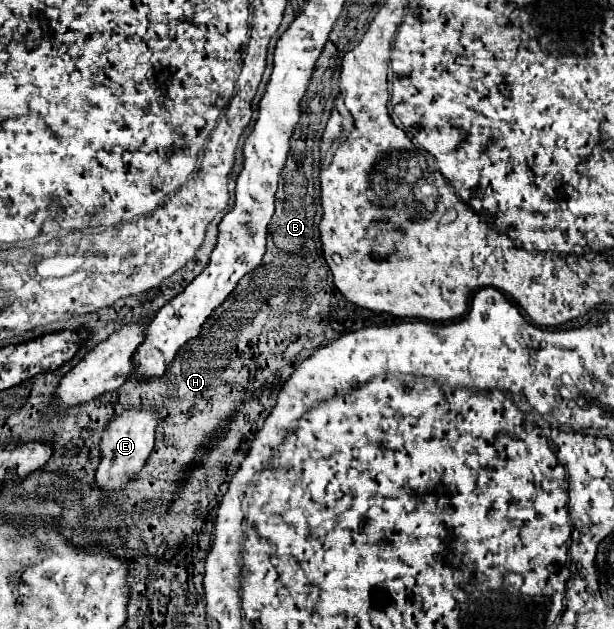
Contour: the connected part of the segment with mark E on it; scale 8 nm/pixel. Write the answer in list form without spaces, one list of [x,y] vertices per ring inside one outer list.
[[[130,407],[122,411],[120,415],[114,415],[100,439],[100,465],[96,469],[96,481],[104,495],[108,495],[114,489],[120,489],[124,483],[132,481],[134,475],[144,467],[152,447],[154,447],[154,433],[160,423],[158,411],[152,409],[136,409]]]

